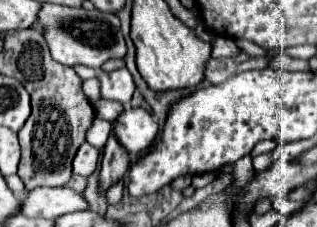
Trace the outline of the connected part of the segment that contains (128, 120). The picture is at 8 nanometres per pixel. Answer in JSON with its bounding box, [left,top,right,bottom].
[114,108,158,154]

